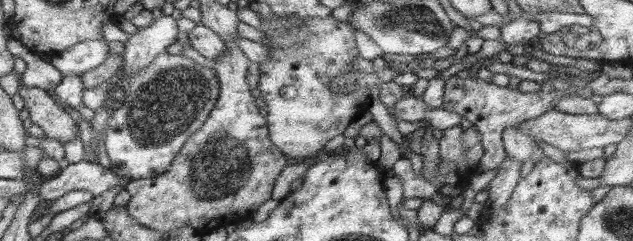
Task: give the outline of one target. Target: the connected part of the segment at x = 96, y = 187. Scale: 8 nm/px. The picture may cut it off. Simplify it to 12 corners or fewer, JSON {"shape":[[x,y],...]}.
{"shape":[[100,164],[66,166],[38,194],[52,202],[72,190],[98,196],[126,184]]}

